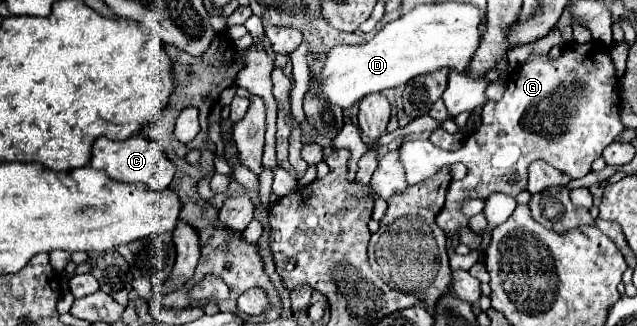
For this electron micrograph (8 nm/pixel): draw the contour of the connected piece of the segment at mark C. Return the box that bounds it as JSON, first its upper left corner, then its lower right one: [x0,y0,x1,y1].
[90,136,176,192]

